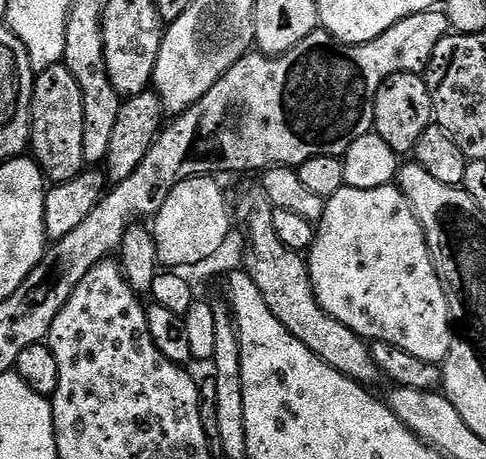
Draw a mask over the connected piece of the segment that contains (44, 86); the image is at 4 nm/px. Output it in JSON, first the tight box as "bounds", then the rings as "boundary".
{"bounds":[29,62,87,184],"boundary":[[[63,62],[35,74],[34,92],[30,102],[29,150],[34,162],[51,184],[72,181],[72,177],[76,177],[87,166],[84,157],[84,97],[80,97],[80,85],[76,85],[76,77],[72,77],[71,70]]]}

